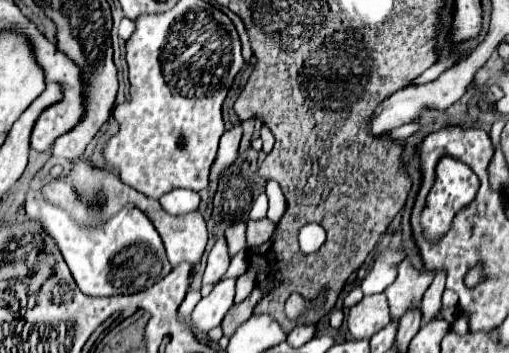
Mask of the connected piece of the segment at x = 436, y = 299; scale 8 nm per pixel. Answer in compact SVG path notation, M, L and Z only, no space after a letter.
M436 273L434 275L434 281L432 285L426 289L422 301L420 301L420 311L422 311L422 323L430 323L434 321L434 317L438 315L442 303L440 303L440 297L442 297L442 291L444 291L444 273Z

